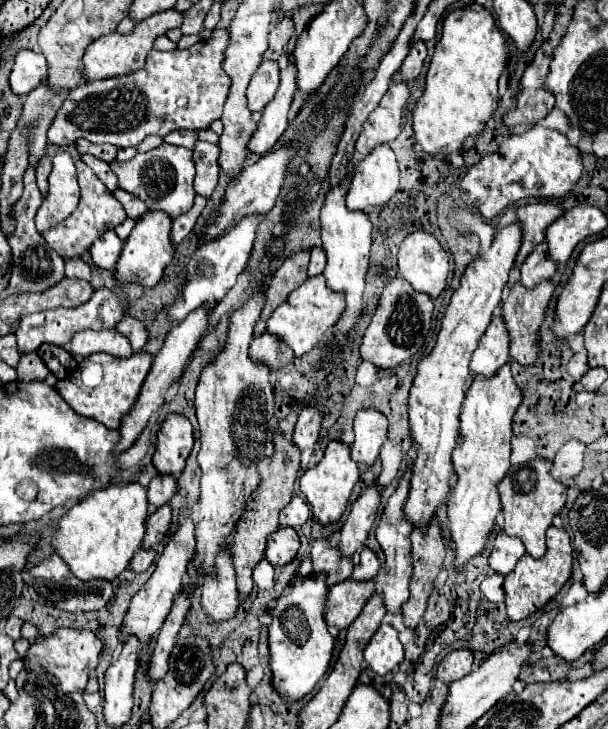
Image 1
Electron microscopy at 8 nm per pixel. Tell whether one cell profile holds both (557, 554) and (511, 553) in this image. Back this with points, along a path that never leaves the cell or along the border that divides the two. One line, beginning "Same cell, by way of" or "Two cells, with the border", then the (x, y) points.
Two cells, with the border (505, 577), (506, 574), (514, 570), (520, 558), (527, 553)

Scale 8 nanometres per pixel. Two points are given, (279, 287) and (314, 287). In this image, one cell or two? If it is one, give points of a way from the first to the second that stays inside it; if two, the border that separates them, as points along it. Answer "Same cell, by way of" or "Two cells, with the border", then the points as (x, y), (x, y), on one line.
Two cells, with the border (267, 331), (267, 323), (274, 310), (279, 308), (288, 299), (289, 293), (295, 292), (296, 288), (299, 288), (309, 277)

